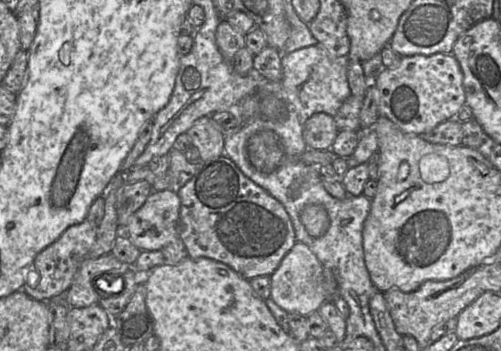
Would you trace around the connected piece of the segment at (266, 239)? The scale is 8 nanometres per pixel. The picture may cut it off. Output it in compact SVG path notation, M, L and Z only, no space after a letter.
M226 155L202 162L194 176L179 190L179 237L191 258L206 257L223 262L245 279L270 276L296 243L296 234L286 209L265 189L246 177Z

